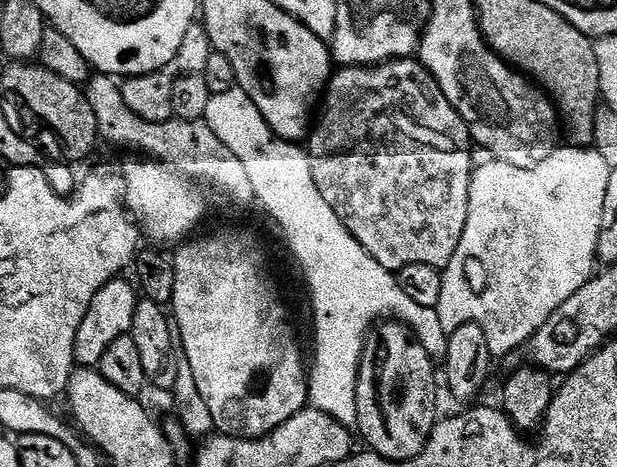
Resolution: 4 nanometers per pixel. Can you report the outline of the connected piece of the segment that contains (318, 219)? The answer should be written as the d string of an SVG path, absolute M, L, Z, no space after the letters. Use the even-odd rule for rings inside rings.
M237 86L225 90L225 94L217 94L211 97L209 110L205 117L207 125L241 158L245 165L245 171L253 181L255 200L267 207L269 215L275 219L277 227L283 231L287 239L287 248L295 255L299 268L303 271L303 280L311 291L311 312L315 315L315 365L309 368L309 383L307 386L307 398L310 407L329 414L337 422L341 422L347 428L354 429L359 423L357 418L357 382L359 381L359 367L363 357L363 343L367 340L367 333L372 327L384 318L398 320L400 324L406 324L412 332L418 336L421 346L432 358L443 358L447 355L447 337L449 333L445 326L441 326L441 318L438 311L429 306L417 306L405 290L401 290L398 275L387 271L381 262L374 260L349 234L349 230L333 214L333 206L321 198L321 190L317 190L317 182L313 182L313 170L311 169L311 158L306 151L303 152L298 143L283 140L276 136L275 131L265 122L261 110L251 103L242 90Z

